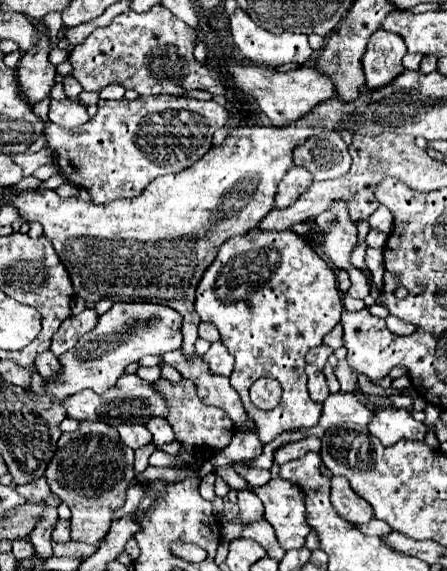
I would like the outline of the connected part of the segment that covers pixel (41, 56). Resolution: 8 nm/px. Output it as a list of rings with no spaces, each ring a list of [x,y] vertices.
[[[46,28],[40,30],[38,48],[42,50],[28,50],[20,64],[18,64],[18,82],[22,88],[22,94],[28,102],[36,104],[44,98],[48,98],[50,88],[54,86],[54,66],[48,62],[48,32]]]

